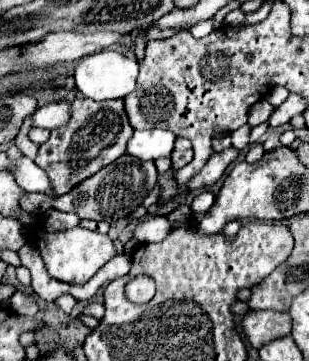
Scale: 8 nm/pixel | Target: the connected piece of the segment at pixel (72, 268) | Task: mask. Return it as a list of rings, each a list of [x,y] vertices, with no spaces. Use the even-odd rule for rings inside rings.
[[[81,226],[63,230],[63,232],[45,232],[41,228],[37,234],[39,234],[39,238],[35,240],[35,248],[41,254],[49,276],[69,282],[69,284],[87,282],[105,262],[109,262],[117,254],[117,248],[107,234],[99,234],[93,230],[81,228]]]

